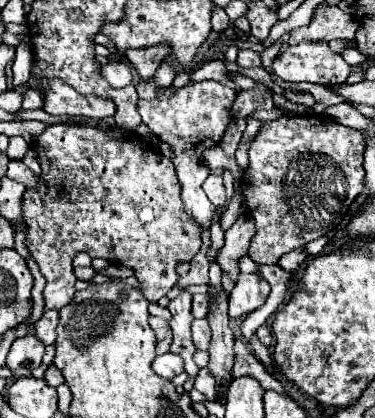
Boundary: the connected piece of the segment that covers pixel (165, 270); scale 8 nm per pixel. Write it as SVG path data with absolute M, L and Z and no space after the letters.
M68 123L48 125L46 131L36 137L34 151L42 165L42 183L24 193L24 221L28 225L26 247L46 279L46 309L62 309L72 301L77 281L72 261L80 251L88 253L90 257L108 259L114 265L134 269L148 301L156 303L160 297L164 297L176 285L176 263L192 261L202 245L198 225L182 207L180 183L172 161L162 157L152 145L138 139L138 135L132 131Z

